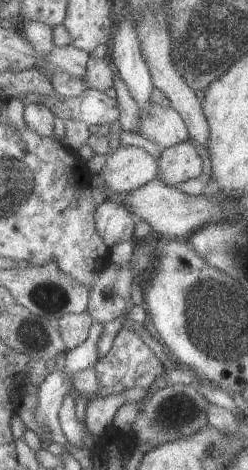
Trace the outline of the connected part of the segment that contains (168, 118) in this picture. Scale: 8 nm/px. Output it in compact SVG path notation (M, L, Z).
M154 103L145 113L142 112L140 122L139 134L160 149L173 147L189 136L184 120L173 106Z

